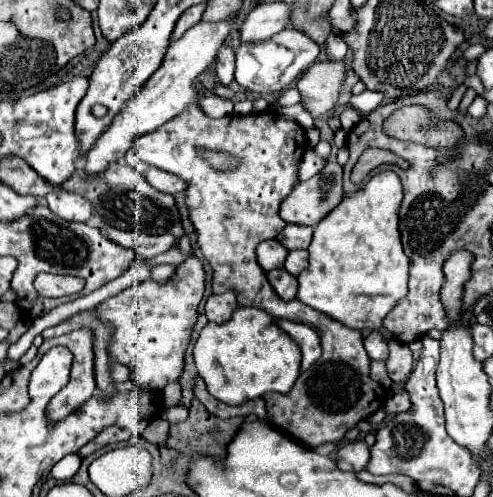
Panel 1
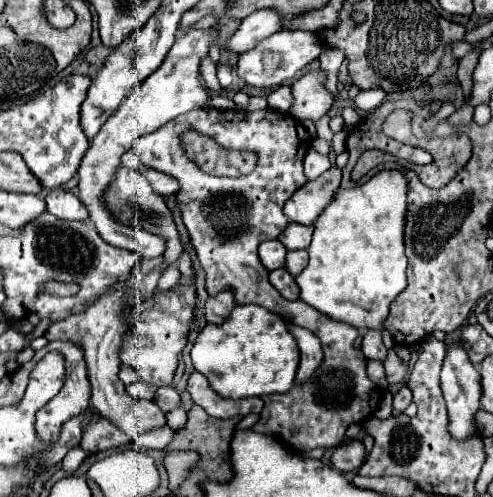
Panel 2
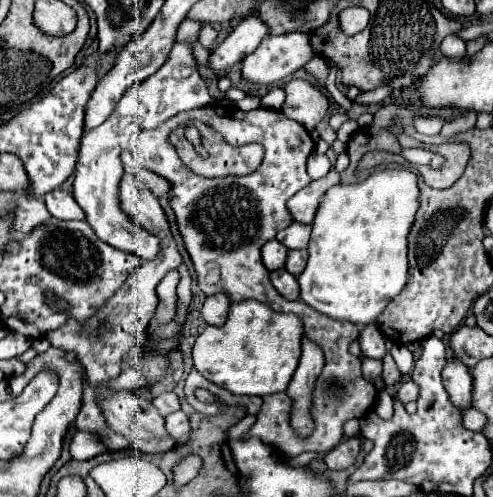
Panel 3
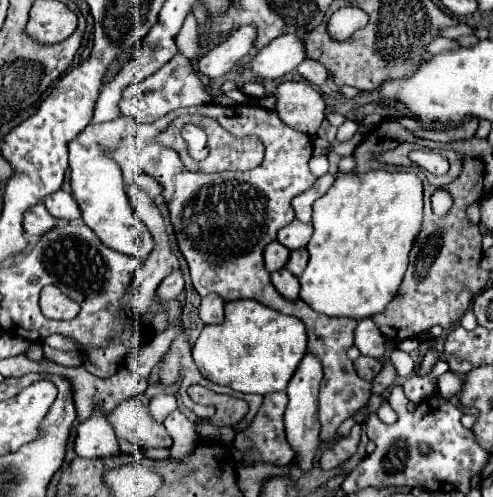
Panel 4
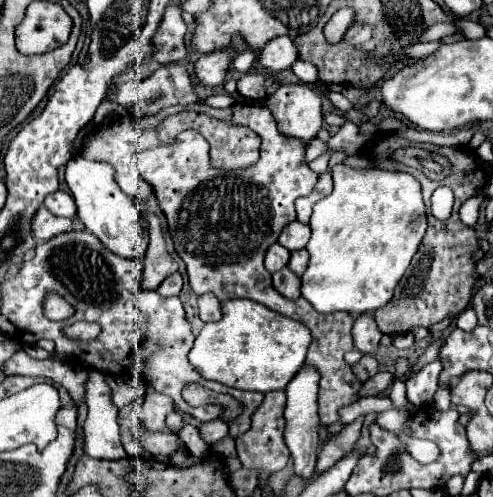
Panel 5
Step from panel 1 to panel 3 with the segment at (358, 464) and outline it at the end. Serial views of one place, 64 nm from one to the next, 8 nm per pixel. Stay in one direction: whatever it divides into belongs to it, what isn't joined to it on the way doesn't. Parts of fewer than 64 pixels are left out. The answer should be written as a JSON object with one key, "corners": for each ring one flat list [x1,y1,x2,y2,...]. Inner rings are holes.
{"corners":[[352,436,352,438,344,440,340,446,332,448,324,456,324,464,328,466,328,470,344,470,354,464,358,452,360,452,360,438]]}

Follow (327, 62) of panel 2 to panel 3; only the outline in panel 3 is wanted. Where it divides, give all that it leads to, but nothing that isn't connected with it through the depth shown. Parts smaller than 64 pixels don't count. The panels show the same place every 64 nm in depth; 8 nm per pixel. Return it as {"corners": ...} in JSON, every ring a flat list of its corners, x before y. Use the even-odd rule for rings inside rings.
{"corners":[[330,66,330,76,328,76,328,80,326,80,326,90,328,90,328,94,345,109,345,113,347,114,352,107,352,102,336,88,336,74,338,74,338,70,336,70,334,66]]}

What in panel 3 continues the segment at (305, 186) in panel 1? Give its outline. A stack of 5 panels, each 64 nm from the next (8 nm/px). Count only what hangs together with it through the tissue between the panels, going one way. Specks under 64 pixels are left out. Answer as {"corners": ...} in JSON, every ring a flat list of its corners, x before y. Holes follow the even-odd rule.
{"corners":[[332,168,324,178,308,184,308,188,302,188,296,196,292,196,288,200,288,210,292,212,294,220,302,222,302,224,312,224,314,220,314,212,316,206,320,202,320,198,324,196,324,192,340,182,340,174]]}

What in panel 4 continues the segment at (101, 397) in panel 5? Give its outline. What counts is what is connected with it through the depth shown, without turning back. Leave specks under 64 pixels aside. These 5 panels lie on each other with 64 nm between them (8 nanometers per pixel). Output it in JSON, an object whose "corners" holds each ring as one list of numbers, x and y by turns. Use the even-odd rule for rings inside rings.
{"corners":[[94,408,92,416,78,426,74,450,82,458,108,458,120,454,120,446,116,440,116,432,108,420,108,412,104,412,102,408]]}

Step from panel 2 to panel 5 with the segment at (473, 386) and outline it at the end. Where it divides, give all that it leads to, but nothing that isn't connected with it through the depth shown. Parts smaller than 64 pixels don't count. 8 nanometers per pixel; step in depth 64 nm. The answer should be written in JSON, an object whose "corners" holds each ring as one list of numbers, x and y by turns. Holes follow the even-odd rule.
{"corners":[[438,388,434,396,436,410,450,410,450,388]]}

